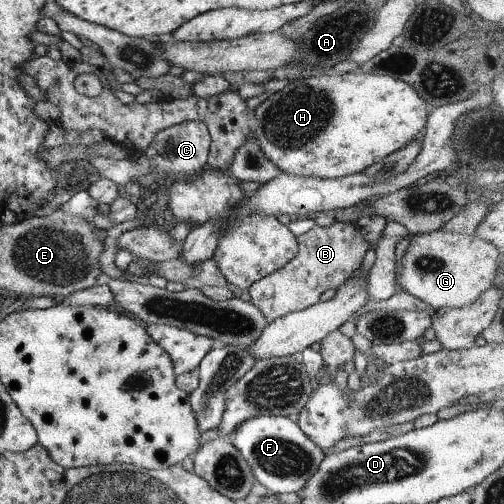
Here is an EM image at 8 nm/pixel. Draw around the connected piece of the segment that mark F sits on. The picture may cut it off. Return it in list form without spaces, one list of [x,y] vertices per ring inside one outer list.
[[[268,413],[253,416],[233,428],[233,435],[231,444],[249,464],[255,480],[268,494],[296,493],[305,484],[305,480],[317,472],[317,466],[324,457],[321,448],[317,448],[317,444],[313,444],[313,440],[301,432],[297,423],[286,416]]]

